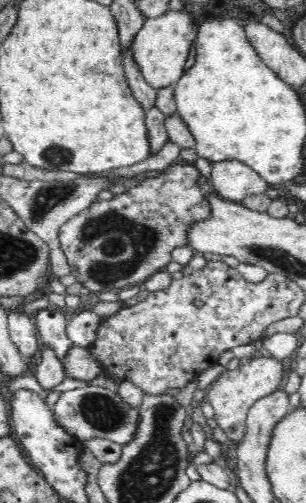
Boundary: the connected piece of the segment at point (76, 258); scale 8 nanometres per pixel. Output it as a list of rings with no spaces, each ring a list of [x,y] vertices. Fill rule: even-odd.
[[[177,161],[169,165],[163,171],[159,171],[156,176],[148,178],[140,178],[138,184],[134,187],[125,189],[125,192],[115,195],[114,198],[109,200],[97,199],[81,211],[81,213],[75,214],[75,217],[69,218],[59,230],[59,241],[60,249],[66,256],[68,264],[73,270],[73,277],[76,282],[79,282],[85,288],[89,289],[90,292],[120,292],[132,286],[145,285],[149,277],[153,277],[155,273],[161,273],[165,266],[172,261],[172,253],[177,248],[189,248],[190,241],[188,241],[187,233],[190,229],[199,221],[206,220],[211,215],[210,201],[208,201],[208,195],[213,194],[212,188],[206,183],[204,176],[200,174],[199,170],[195,167],[193,162]]]

